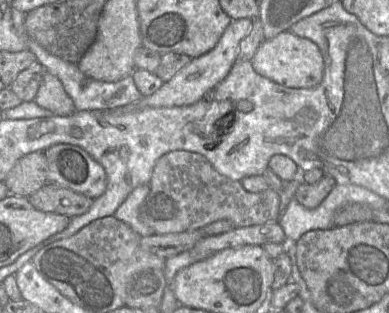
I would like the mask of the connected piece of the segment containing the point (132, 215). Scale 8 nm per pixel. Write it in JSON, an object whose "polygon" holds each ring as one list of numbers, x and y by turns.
{"polygon":[[149,184,136,187,113,215,115,218,128,224,142,237,155,234,153,230,140,219,140,207,149,194,149,191]]}

